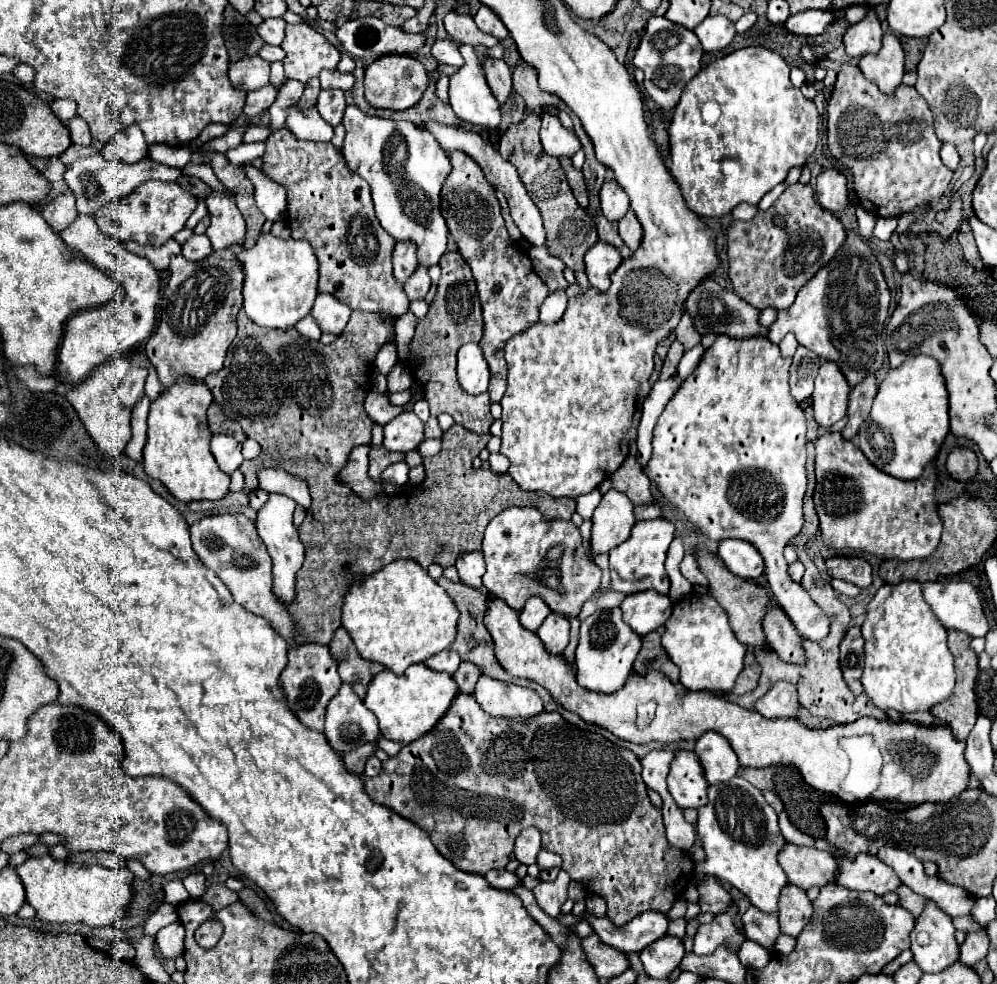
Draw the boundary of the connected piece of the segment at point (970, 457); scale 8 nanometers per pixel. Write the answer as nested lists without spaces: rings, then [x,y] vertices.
[[[954,448],[946,460],[946,468],[954,480],[970,482],[978,472],[978,458],[970,448]]]

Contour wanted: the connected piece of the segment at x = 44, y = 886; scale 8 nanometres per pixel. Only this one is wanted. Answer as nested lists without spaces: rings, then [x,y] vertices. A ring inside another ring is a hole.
[[[44,854],[38,858],[28,858],[14,870],[24,884],[26,902],[36,910],[36,916],[42,922],[110,926],[120,918],[120,908],[124,908],[132,898],[134,874],[128,868],[110,870],[102,866],[82,866],[68,860],[54,860],[54,856]]]

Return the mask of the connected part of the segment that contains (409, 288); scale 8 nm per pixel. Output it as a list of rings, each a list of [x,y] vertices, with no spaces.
[[[416,268],[414,276],[410,276],[410,280],[404,284],[404,292],[410,300],[416,298],[424,298],[426,292],[430,288],[430,276],[428,276],[428,268]]]

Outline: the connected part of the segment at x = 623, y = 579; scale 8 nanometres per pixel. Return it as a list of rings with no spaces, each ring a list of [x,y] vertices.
[[[656,518],[656,520],[636,522],[632,528],[632,536],[624,544],[610,550],[610,574],[612,574],[610,590],[628,596],[648,588],[658,588],[660,594],[668,594],[670,582],[664,570],[664,560],[672,540],[674,540],[674,524],[670,524],[668,520]]]

